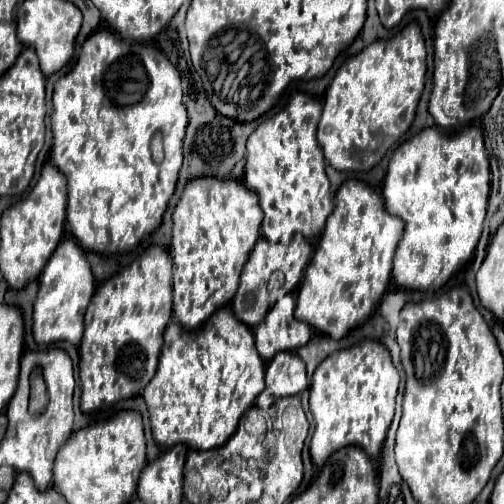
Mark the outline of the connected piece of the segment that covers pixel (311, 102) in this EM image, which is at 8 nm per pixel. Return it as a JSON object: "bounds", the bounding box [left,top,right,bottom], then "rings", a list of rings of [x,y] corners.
{"bounds":[243,92,333,242],"rings":[[[295,92],[283,110],[259,124],[247,140],[243,184],[259,194],[259,204],[265,212],[261,230],[269,242],[285,242],[295,234],[315,240],[333,212],[333,192],[325,174],[325,158],[315,138],[319,116],[321,102],[309,94]]]}

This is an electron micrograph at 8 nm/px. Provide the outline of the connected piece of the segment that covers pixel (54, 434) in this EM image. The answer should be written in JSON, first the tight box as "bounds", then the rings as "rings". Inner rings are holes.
{"bounds":[1,348,75,490],"rings":[[[49,348],[41,352],[27,352],[21,358],[21,374],[19,374],[19,386],[11,402],[7,404],[7,448],[1,444],[1,454],[5,458],[5,464],[13,466],[19,472],[29,472],[35,480],[35,486],[45,490],[53,482],[53,460],[61,444],[71,436],[73,432],[73,390],[75,390],[75,378],[73,378],[73,362],[69,354],[61,348]],[[35,366],[43,368],[43,380],[49,392],[47,410],[43,414],[33,416],[29,412],[29,394],[31,394],[31,370]]]}

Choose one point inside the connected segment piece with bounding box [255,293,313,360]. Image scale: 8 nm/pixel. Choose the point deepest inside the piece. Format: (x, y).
(279, 330)

